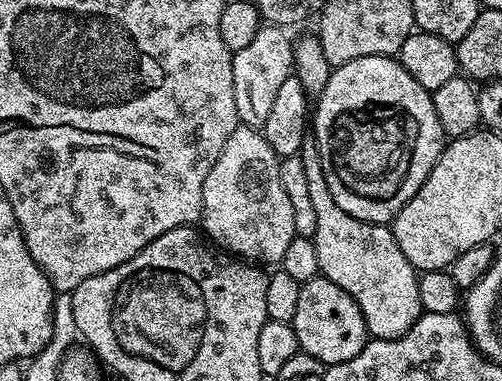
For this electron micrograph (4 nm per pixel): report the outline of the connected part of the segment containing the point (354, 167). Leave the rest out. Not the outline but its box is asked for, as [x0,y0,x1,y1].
[312,57,444,225]

